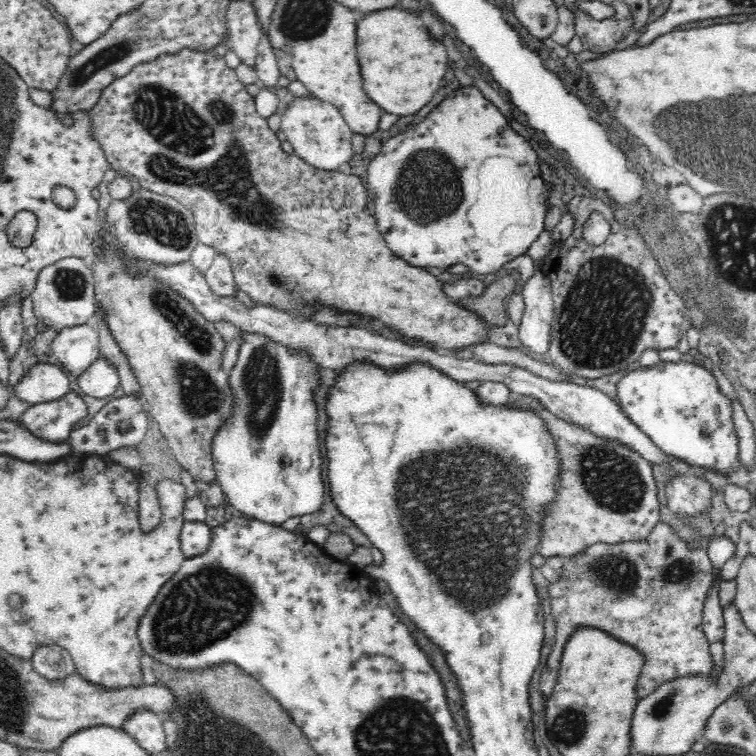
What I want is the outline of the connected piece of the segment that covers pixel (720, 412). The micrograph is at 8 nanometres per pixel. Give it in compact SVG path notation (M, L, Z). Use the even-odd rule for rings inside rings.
M659 361L654 367L641 367L620 378L616 382L616 392L622 414L666 455L704 470L724 474L723 479L732 479L741 470L741 438L738 437L736 422L733 420L731 400L720 390L716 377L702 364Z

